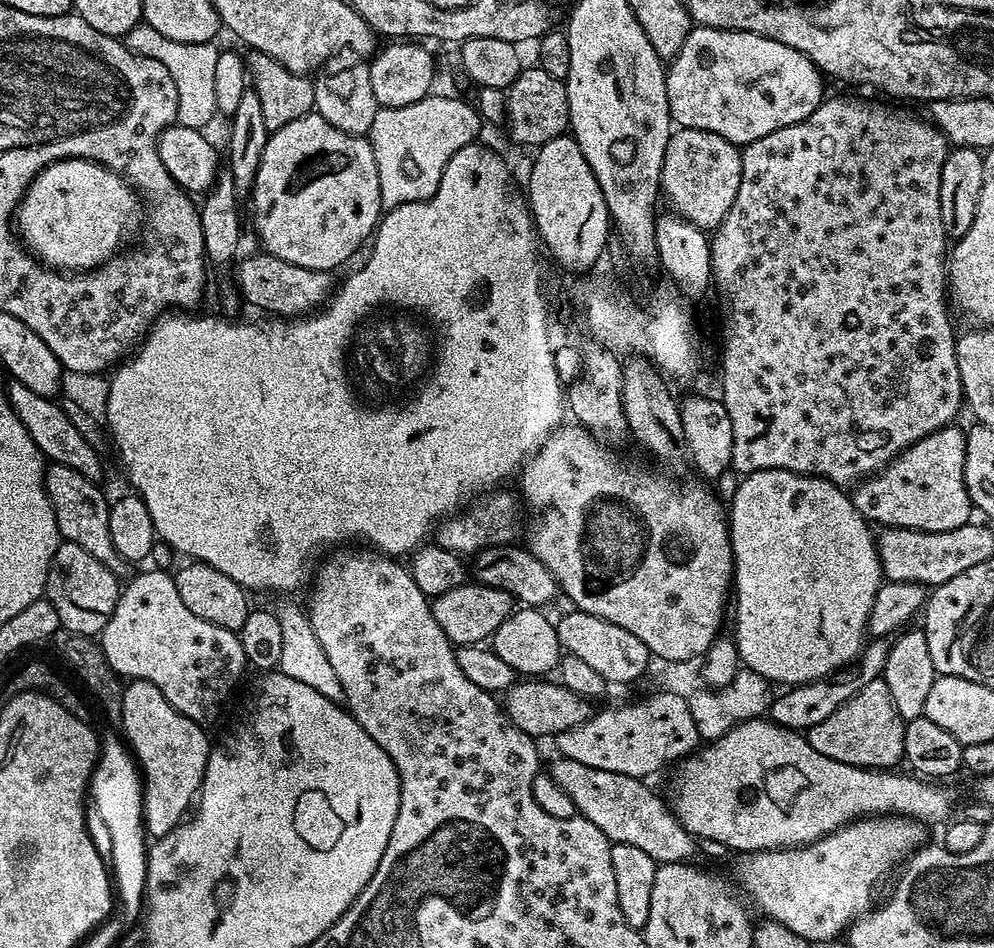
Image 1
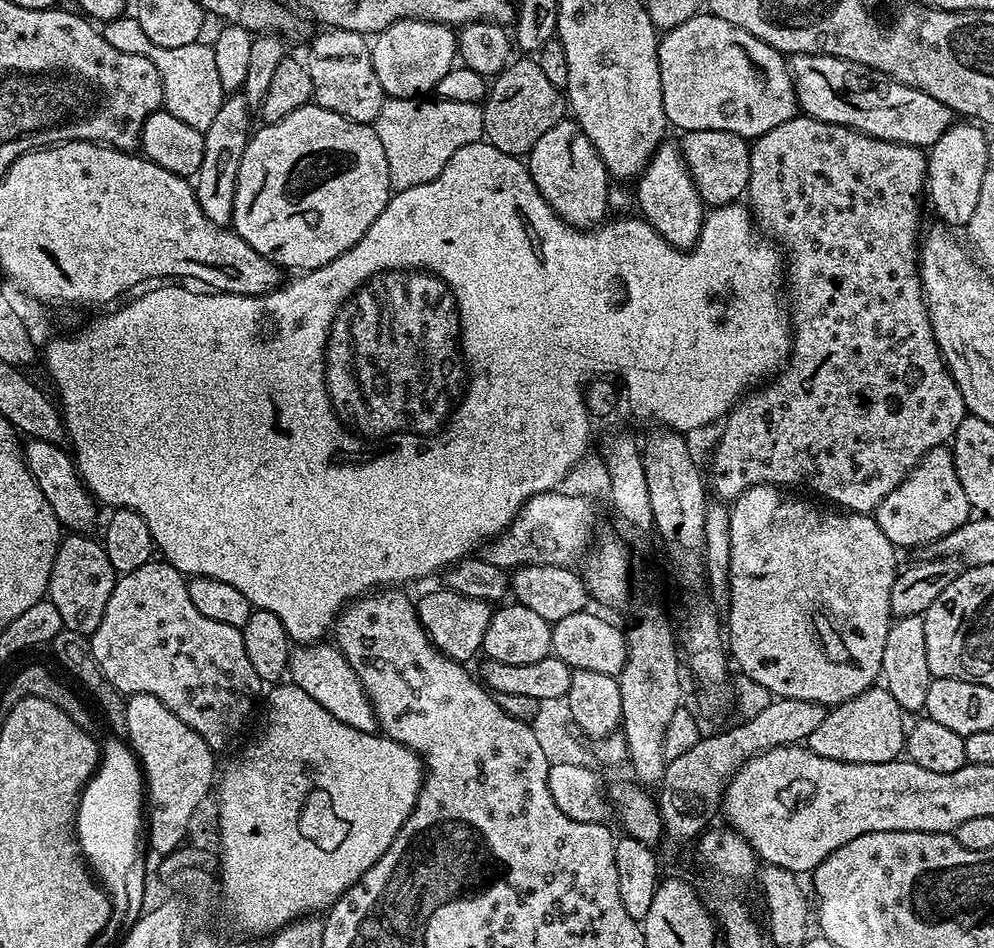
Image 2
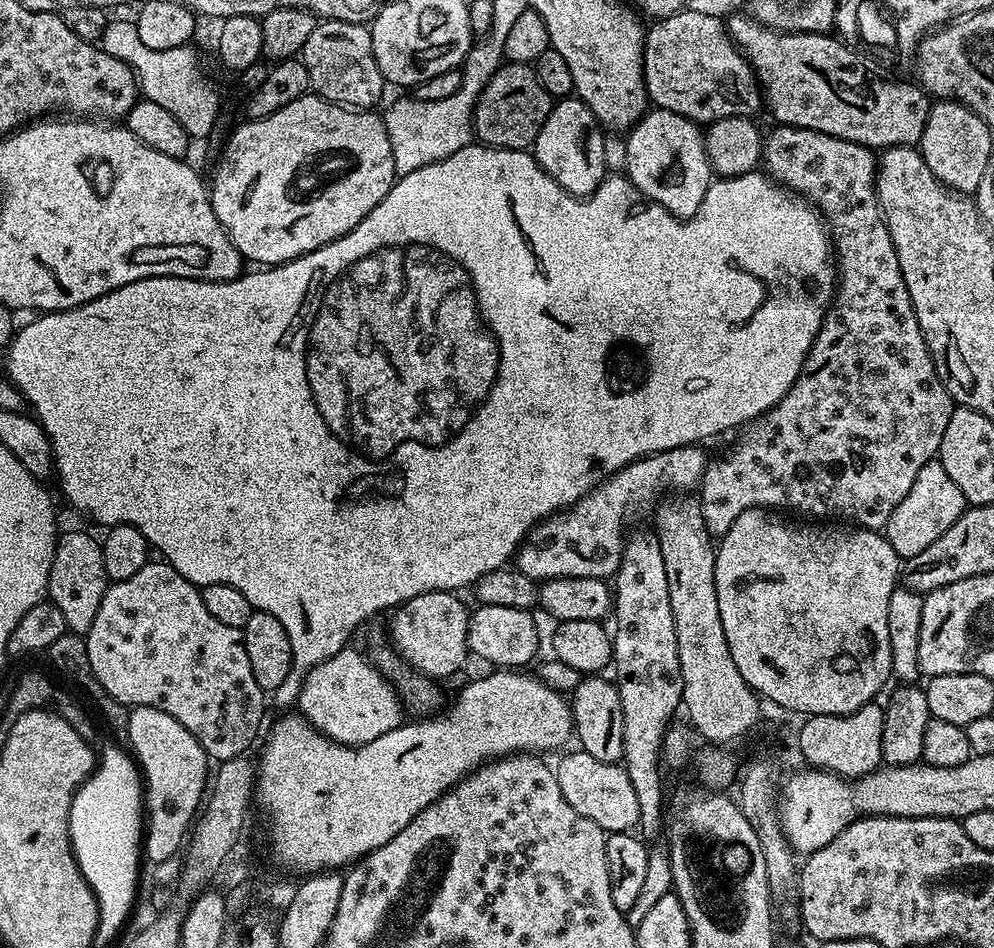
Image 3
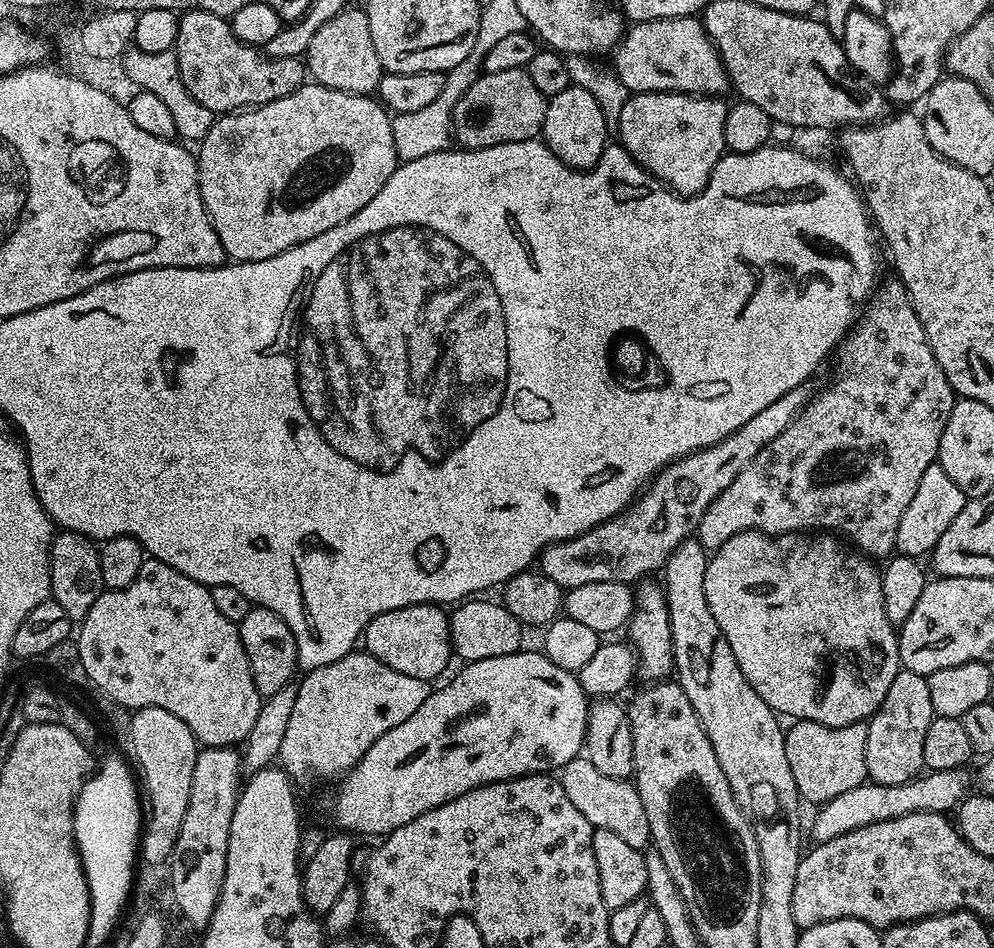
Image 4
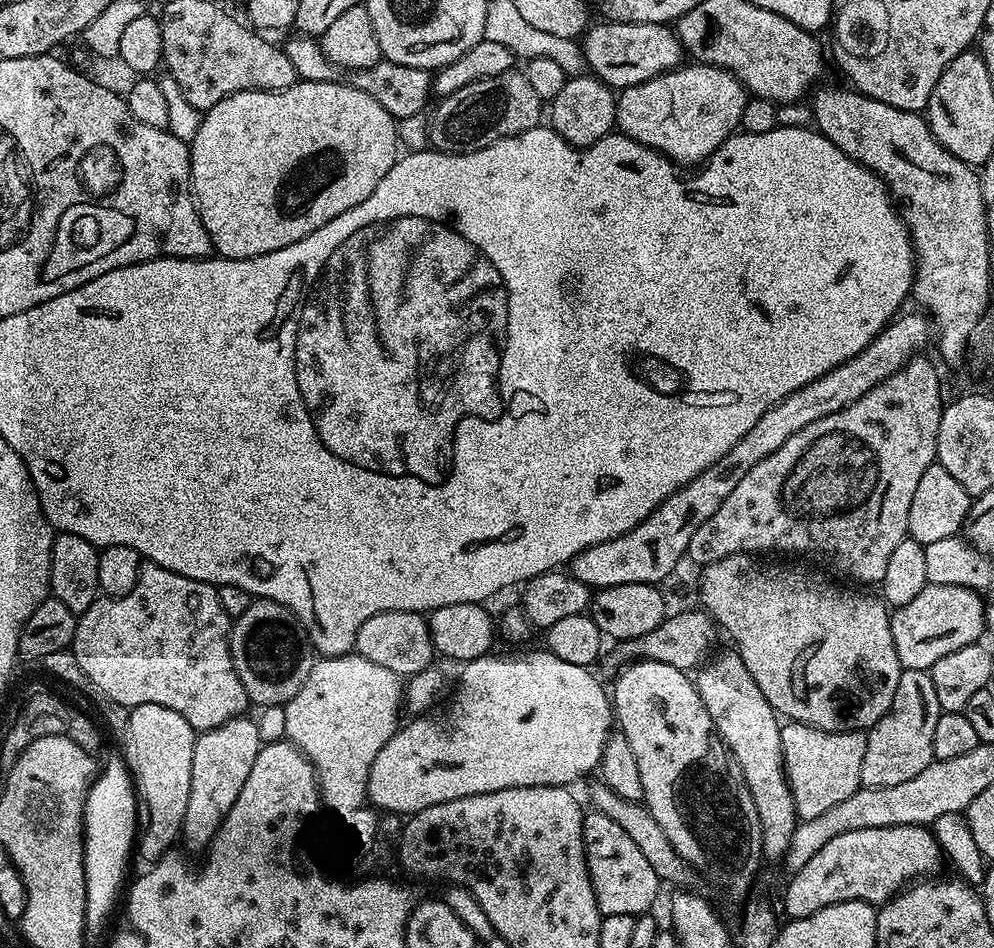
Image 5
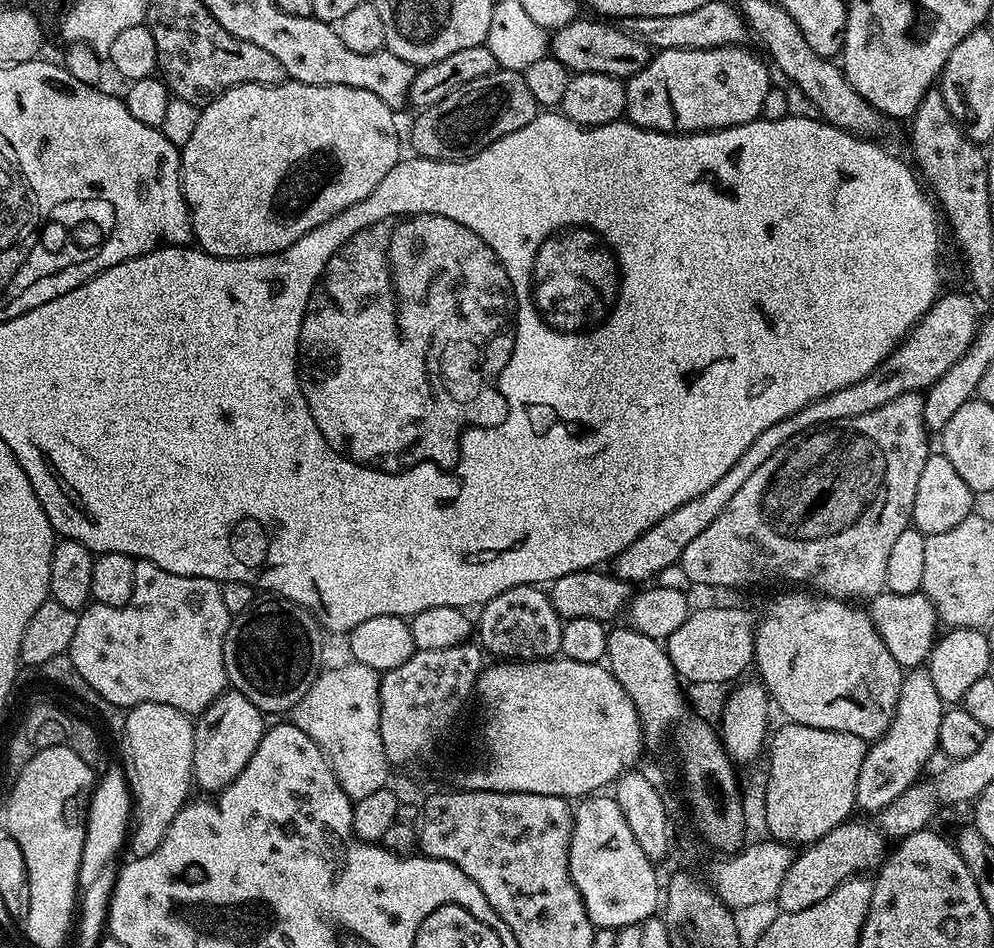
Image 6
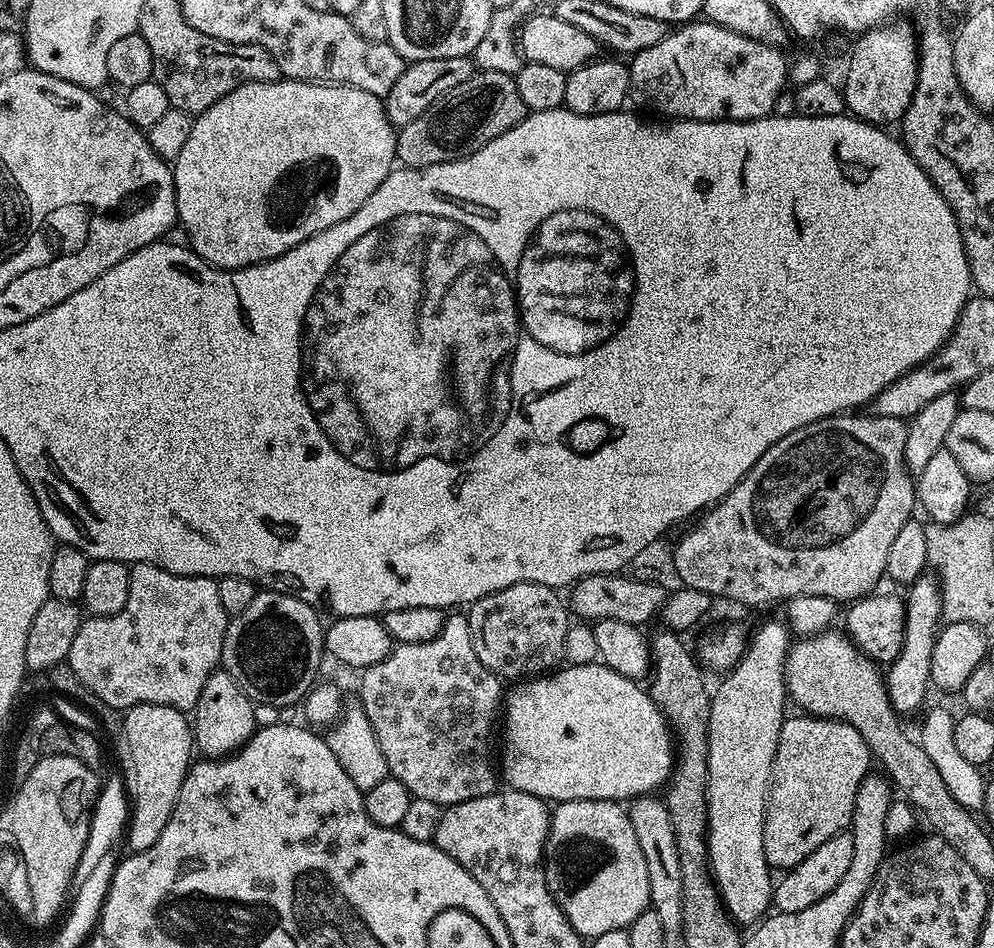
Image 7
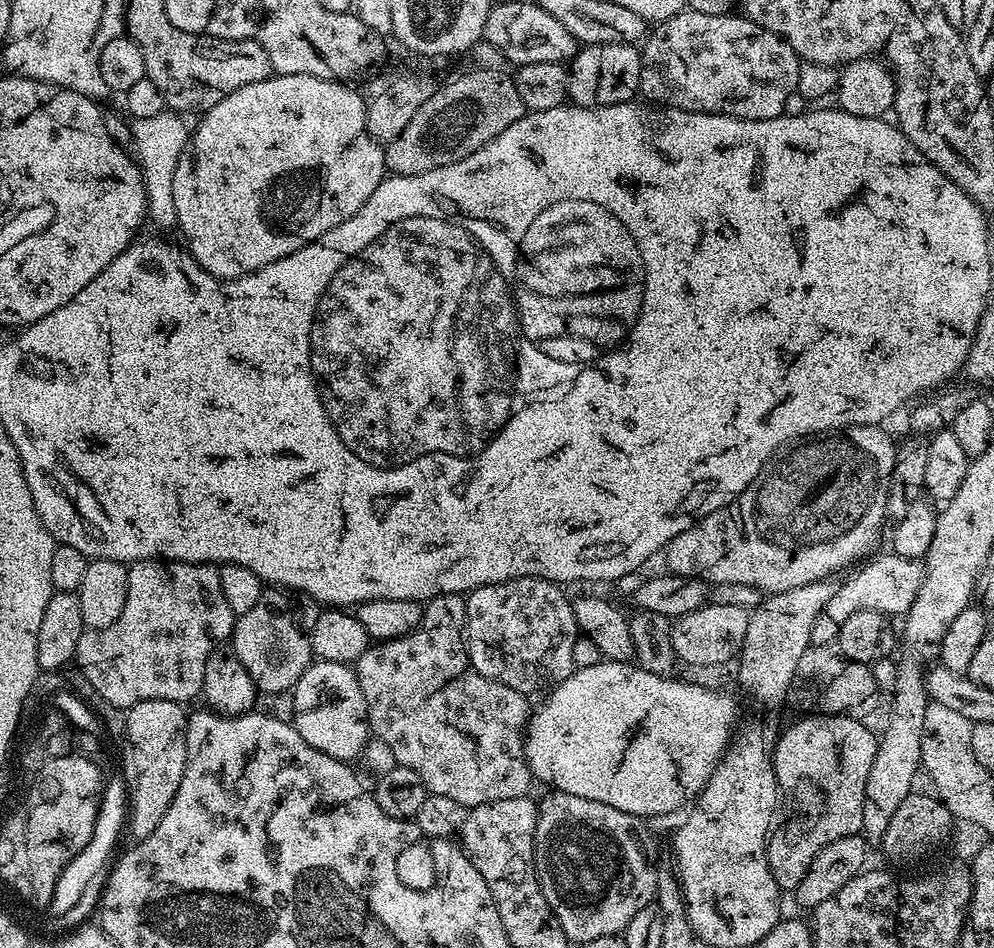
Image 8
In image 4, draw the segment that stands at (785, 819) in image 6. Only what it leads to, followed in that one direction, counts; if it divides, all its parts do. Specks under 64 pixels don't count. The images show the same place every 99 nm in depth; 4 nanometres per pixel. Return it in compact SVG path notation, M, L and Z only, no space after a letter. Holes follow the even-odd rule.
M797 720L791 726L784 733L786 762L790 762L790 774L794 774L794 782L807 803L809 800L812 806L825 804L830 798L838 798L838 794L846 794L846 790L865 783L867 723L831 728L813 720Z

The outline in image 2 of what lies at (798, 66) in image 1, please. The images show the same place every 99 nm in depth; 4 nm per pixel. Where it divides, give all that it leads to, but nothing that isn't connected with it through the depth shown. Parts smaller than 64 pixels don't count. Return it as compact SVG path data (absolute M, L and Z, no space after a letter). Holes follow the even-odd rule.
M698 14L682 26L667 29L658 40L658 70L662 78L662 106L669 125L681 133L722 130L755 138L782 126L797 115L796 87L785 53L754 38L746 30L711 14Z

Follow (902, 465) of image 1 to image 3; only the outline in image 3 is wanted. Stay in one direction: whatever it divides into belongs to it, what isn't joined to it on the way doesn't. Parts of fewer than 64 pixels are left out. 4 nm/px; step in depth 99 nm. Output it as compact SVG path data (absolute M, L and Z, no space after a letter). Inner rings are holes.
M939 459L931 460L922 470L918 470L918 478L914 478L914 486L910 486L910 494L894 506L894 514L890 514L886 535L890 546L899 554L901 561L914 558L914 554L922 554L926 546L938 542L954 522L964 513L966 501L962 490L954 486L950 474L942 470Z

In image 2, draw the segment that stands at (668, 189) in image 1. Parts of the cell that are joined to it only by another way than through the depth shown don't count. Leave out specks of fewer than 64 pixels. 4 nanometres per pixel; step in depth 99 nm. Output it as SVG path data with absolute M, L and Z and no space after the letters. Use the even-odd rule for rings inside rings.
M698 130L683 133L682 139L684 141L678 144L680 153L684 155L690 178L705 205L731 204L747 193L752 150L745 137L722 130Z

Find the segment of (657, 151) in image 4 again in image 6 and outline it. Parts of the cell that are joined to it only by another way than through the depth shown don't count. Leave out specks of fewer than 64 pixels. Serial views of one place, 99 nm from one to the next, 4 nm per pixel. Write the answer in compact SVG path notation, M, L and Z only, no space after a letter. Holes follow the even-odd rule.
M729 46L706 50L675 48L656 52L645 68L627 77L624 107L627 119L640 128L685 134L716 132L720 128L733 128L739 124L748 124L752 120L761 119L762 102L766 102L766 94L773 88L774 80L768 77L769 65L746 49L744 46Z

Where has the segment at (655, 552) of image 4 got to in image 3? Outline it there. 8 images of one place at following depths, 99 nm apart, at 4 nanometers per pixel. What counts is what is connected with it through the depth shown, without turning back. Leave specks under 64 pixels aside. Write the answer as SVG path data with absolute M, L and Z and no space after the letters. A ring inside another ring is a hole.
M687 444L644 456L597 484L571 508L541 520L528 531L527 538L516 551L516 571L537 582L562 578L607 581L614 577L622 562L622 550L626 543L624 527L628 524L628 516L635 512L651 513L663 492L688 494L691 488L692 491L699 489L700 479L710 463L710 456L702 449L695 444Z

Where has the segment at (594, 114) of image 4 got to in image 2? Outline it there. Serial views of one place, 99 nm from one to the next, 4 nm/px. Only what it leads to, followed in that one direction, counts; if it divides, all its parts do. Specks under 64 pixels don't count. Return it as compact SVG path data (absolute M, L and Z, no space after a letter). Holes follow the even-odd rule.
M565 118L558 126L546 130L529 150L526 163L542 198L546 198L553 213L562 217L571 228L594 228L607 217L604 215L608 212L608 168L575 119Z

